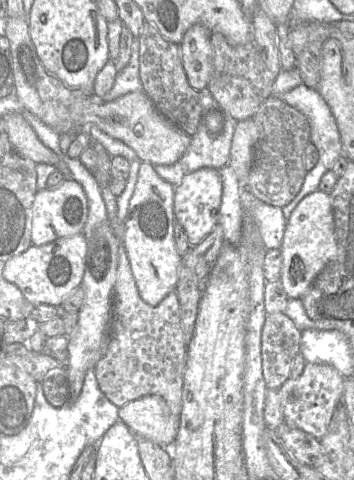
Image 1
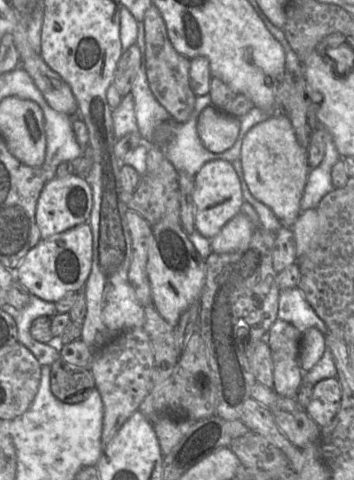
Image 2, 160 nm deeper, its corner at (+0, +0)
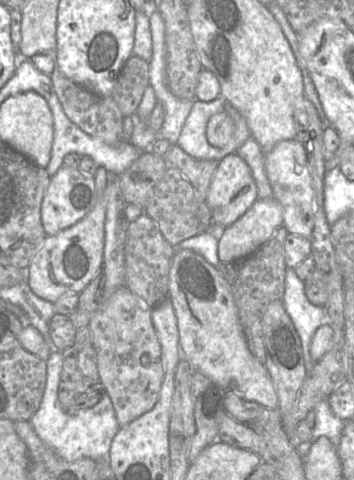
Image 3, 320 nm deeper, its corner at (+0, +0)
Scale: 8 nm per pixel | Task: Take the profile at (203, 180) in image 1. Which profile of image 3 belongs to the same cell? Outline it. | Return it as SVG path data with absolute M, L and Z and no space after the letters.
M237 153L223 157L218 162L205 199L213 224L222 228L229 227L243 216L257 199L257 185L249 165Z

